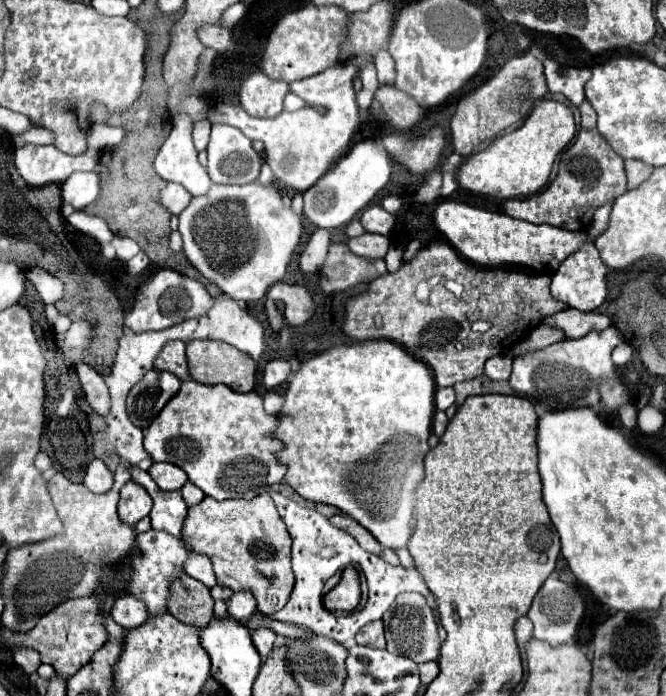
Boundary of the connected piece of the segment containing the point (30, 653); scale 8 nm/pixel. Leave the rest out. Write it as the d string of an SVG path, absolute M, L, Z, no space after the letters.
M15 648L13 650L13 658L27 674L33 674L39 668L39 664L41 664L39 652L31 650L31 648Z

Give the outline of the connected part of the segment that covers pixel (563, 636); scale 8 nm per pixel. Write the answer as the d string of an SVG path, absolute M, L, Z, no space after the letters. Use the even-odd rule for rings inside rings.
M551 576L541 586L541 590L537 592L537 596L533 600L533 606L531 606L527 616L531 618L531 622L535 626L533 636L537 640L547 642L549 646L561 646L561 644L567 644L575 636L583 612L585 612L585 600L583 600L581 592L575 586L569 586L569 584L561 582L559 578Z

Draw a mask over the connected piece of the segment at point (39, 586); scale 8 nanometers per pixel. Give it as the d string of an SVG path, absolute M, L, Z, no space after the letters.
M127 462L117 466L115 484L107 494L93 494L83 484L67 480L61 472L49 480L49 492L55 508L59 510L59 518L63 520L63 532L55 538L9 550L3 568L5 612L1 616L1 624L5 628L13 632L29 632L41 616L51 612L61 602L95 594L101 576L105 574L105 558L109 558L111 564L129 554L129 550L135 546L137 534L131 526L123 524L117 514L119 490L129 480L131 472Z

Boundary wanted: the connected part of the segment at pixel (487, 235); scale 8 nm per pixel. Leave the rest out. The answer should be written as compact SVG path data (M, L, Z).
M450 198L443 200L436 208L434 225L465 260L477 266L495 268L505 264L521 264L549 276L569 254L573 254L581 246L581 242L591 240L591 236L585 232L567 232L563 228L547 224L537 226L523 220L513 220L502 212L472 207Z

